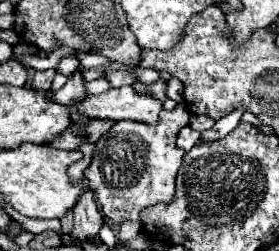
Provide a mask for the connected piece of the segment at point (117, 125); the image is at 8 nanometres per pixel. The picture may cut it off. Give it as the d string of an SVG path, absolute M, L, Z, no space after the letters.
M178 104L174 110L162 110L158 124L142 124L132 120L114 122L110 132L96 142L92 162L84 176L88 186L96 192L102 214L114 224L124 220L138 220L146 206L170 202L174 196L174 182L182 164L184 150L176 146L176 132L189 124L192 114Z

